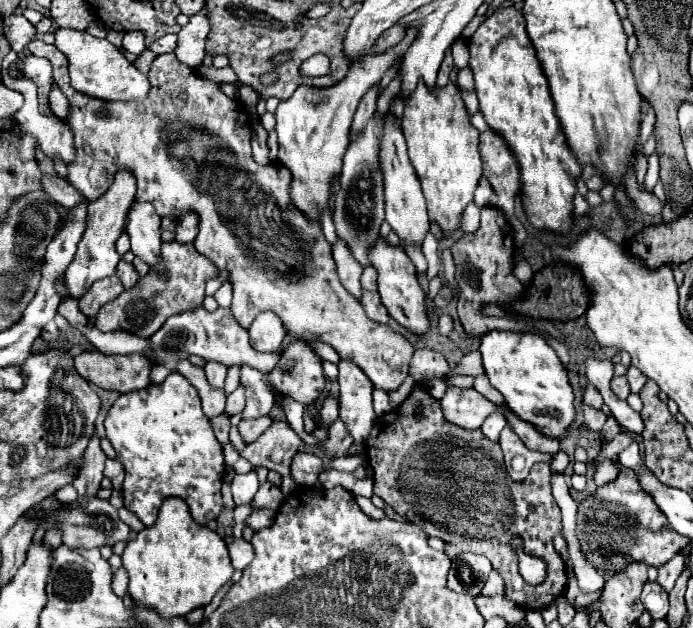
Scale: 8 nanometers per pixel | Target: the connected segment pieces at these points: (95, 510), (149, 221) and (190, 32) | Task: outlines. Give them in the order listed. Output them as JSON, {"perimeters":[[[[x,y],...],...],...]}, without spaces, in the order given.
{"perimeters":[[[[92,496],[92,500],[88,500],[86,508],[80,508],[80,504],[60,504],[52,514],[40,516],[42,506],[36,504],[32,506],[26,514],[22,514],[24,520],[34,522],[38,528],[60,528],[62,530],[62,542],[70,548],[102,548],[106,544],[116,544],[120,540],[128,540],[130,538],[130,528],[118,518],[116,508],[108,502],[102,500],[98,496]]],[[[134,202],[130,206],[128,216],[126,216],[126,234],[130,236],[132,252],[136,256],[140,256],[144,262],[148,262],[150,268],[160,268],[160,272],[162,272],[162,266],[158,266],[158,260],[160,260],[160,216],[156,214],[152,204]]],[[[206,12],[194,14],[190,18],[190,22],[178,32],[178,46],[174,50],[176,58],[180,62],[188,64],[190,68],[196,68],[206,54],[204,52],[204,42],[206,42],[208,32],[210,32],[210,26],[208,26]]]]}

